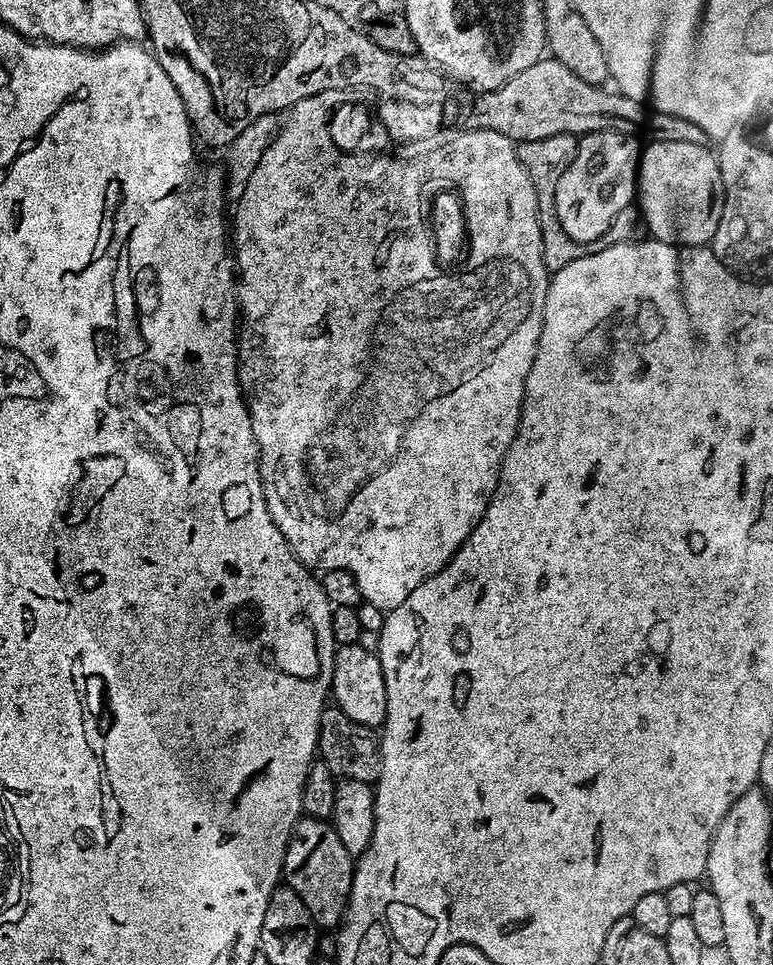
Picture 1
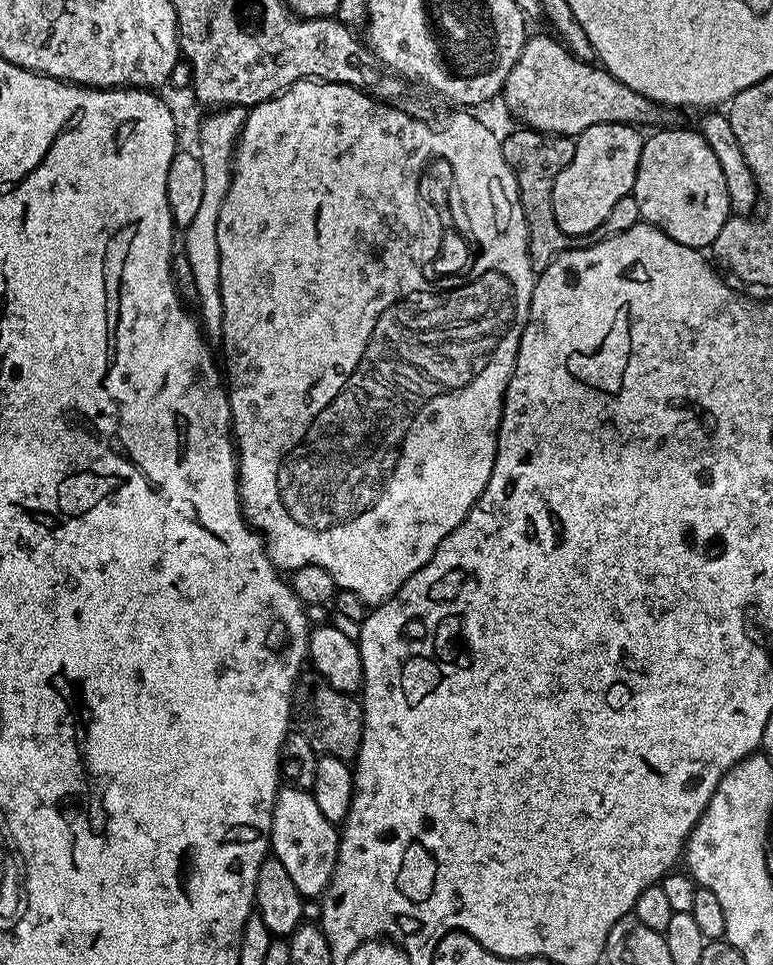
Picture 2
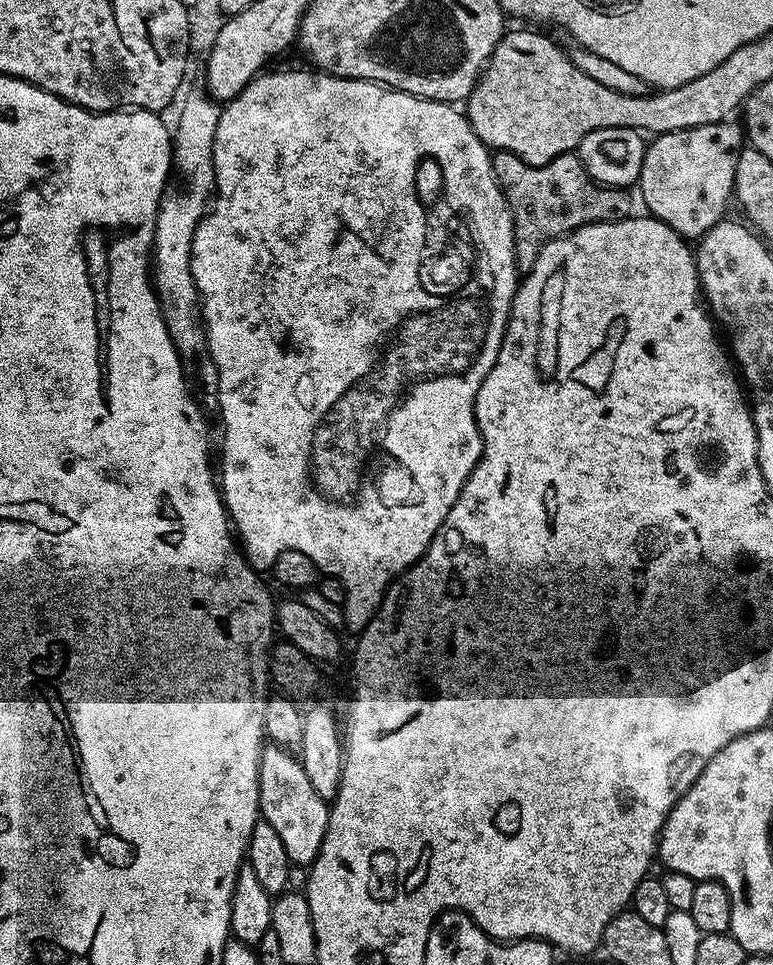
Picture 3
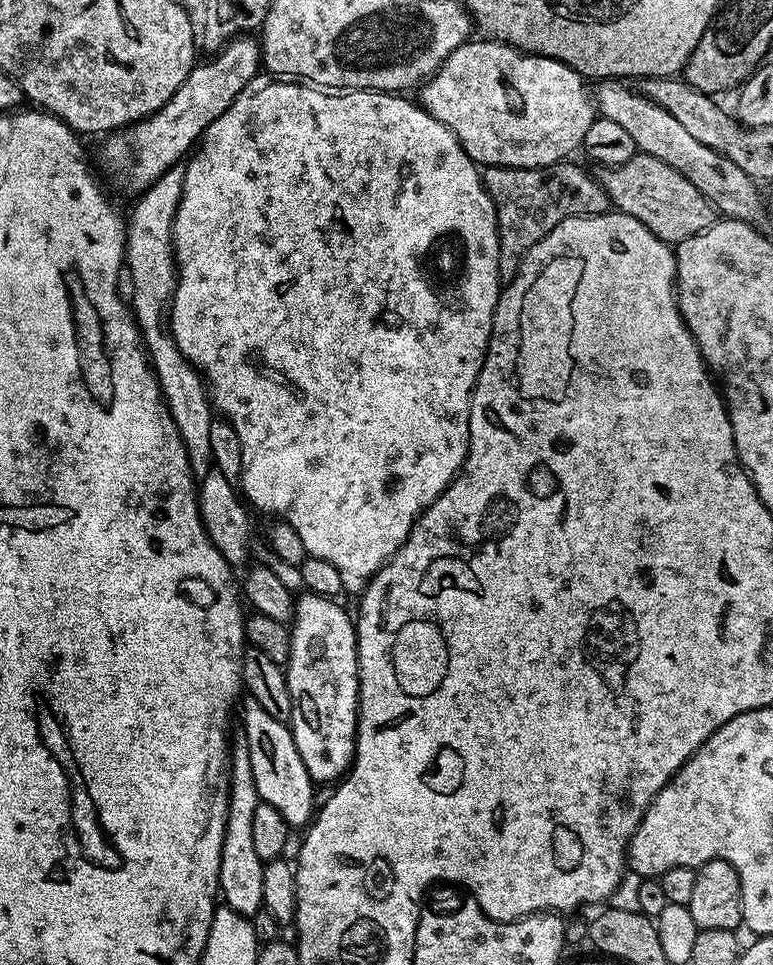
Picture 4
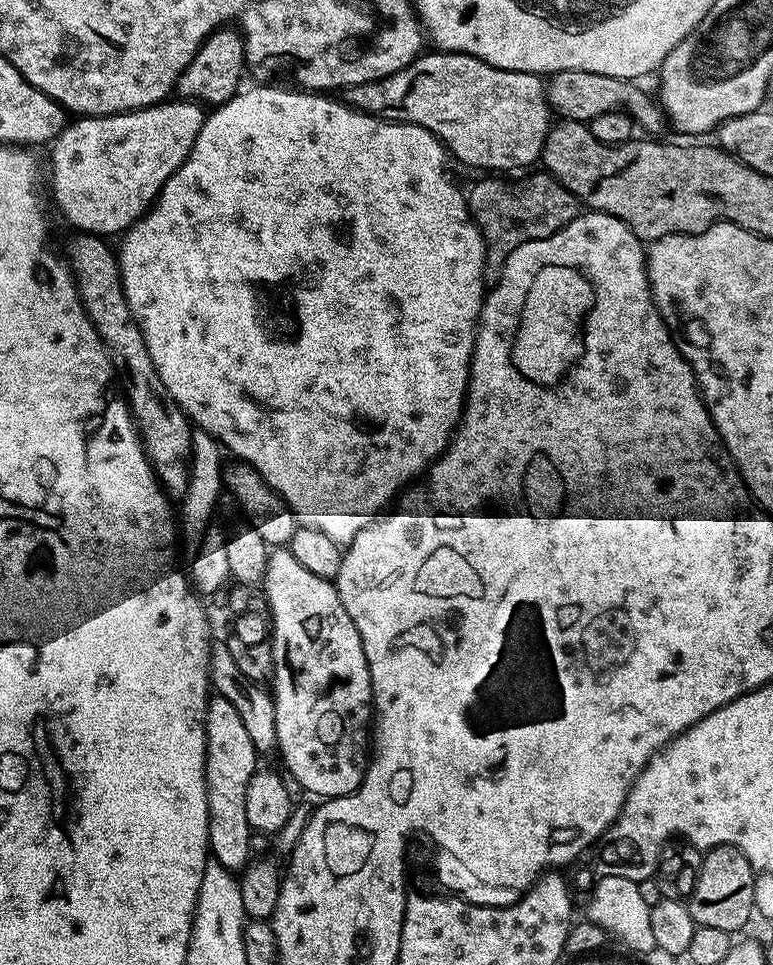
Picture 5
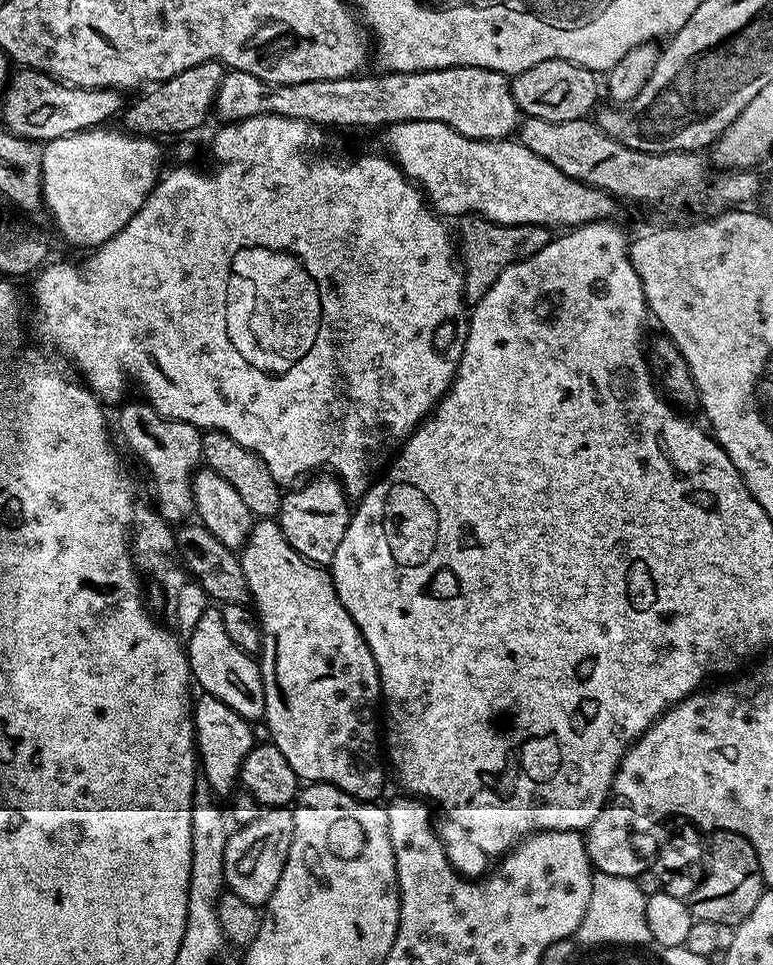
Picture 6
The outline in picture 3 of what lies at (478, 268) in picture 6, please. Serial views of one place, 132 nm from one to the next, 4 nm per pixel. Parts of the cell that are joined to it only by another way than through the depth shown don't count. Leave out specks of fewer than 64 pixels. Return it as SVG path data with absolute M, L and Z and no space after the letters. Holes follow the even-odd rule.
M492 152L492 169L512 215L516 271L526 274L538 254L552 240L587 224L626 220L633 215L628 188L601 186L593 180L576 152L567 152L549 164L534 166L513 152Z

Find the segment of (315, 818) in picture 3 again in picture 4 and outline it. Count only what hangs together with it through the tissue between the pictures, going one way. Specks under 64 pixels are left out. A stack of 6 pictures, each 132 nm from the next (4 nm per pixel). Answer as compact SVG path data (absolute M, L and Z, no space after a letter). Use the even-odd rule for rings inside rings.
M248 698L243 704L242 733L249 744L251 767L254 770L259 799L274 806L274 810L278 810L278 814L282 814L284 821L293 829L303 829L314 816L314 782L306 766L302 766L302 754L298 754L298 746L294 746L291 727L285 721L266 714L266 710L262 710L256 700Z

